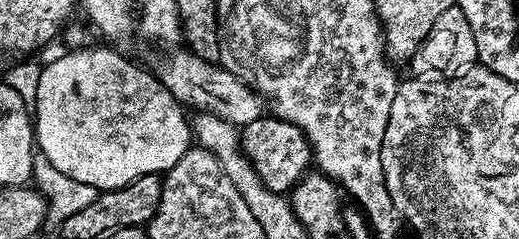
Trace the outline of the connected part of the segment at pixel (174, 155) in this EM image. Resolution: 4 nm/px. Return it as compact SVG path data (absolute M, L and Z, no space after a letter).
M84 46L82 49L71 49L60 59L52 61L48 67L44 66L41 70L41 85L37 85L37 101L33 105L33 139L37 144L37 151L42 158L49 161L49 165L53 165L53 169L65 173L65 177L69 177L78 183L85 185L93 185L100 192L112 191L118 187L124 187L133 182L137 177L145 177L146 175L159 175L166 173L173 165L177 165L177 161L181 161L181 157L193 146L193 127L183 114L184 108L169 93L169 89L165 89L162 83L150 70L142 71L137 64L131 59L126 59L123 55L118 55L115 51L110 51L107 47L91 47Z

